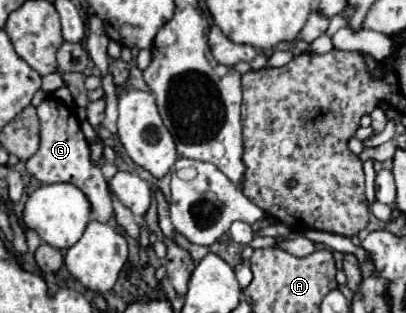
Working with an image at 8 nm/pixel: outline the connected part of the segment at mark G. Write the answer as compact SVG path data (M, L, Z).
M48 97L38 107L40 117L40 149L26 161L26 171L42 183L74 183L90 201L90 209L100 223L108 223L112 217L112 201L108 183L100 167L90 159L90 143L86 141L74 111L56 97Z

